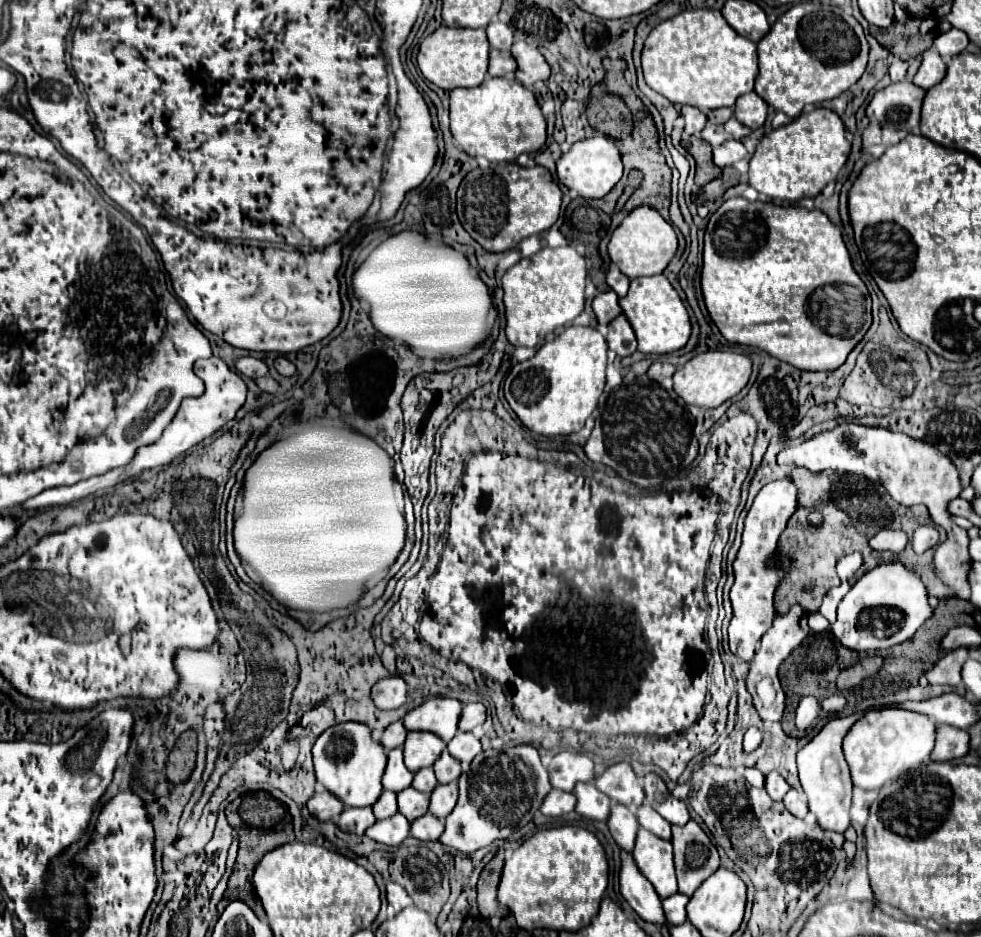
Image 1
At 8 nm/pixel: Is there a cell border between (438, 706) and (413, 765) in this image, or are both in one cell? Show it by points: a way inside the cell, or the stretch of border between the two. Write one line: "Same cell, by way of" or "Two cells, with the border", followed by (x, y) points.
Two cells, with the border (407, 730), (424, 731), (433, 735), (437, 735), (437, 737), (439, 739), (442, 739), (442, 742), (445, 742), (446, 744)

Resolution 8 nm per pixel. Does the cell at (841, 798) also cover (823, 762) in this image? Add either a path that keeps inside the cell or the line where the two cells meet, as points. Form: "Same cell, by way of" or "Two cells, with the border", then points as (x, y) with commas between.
Same cell, by way of (830, 780)

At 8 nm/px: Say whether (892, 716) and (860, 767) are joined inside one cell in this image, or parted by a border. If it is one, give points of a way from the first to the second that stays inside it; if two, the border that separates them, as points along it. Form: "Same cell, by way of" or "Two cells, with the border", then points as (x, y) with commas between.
Same cell, by way of (856, 753)

